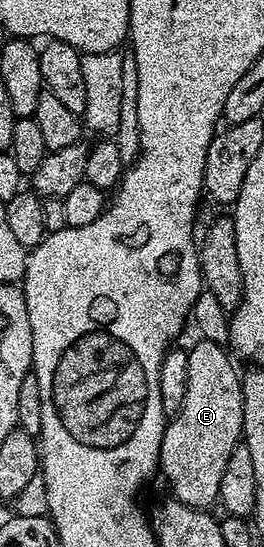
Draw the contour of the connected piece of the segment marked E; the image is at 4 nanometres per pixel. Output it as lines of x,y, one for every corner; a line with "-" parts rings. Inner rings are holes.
202,338
189,348
185,398
175,416
166,421
159,451
161,476
171,487
170,495
194,508
210,509
219,500
221,473
229,454
243,435
243,382
231,365
232,357
222,344

